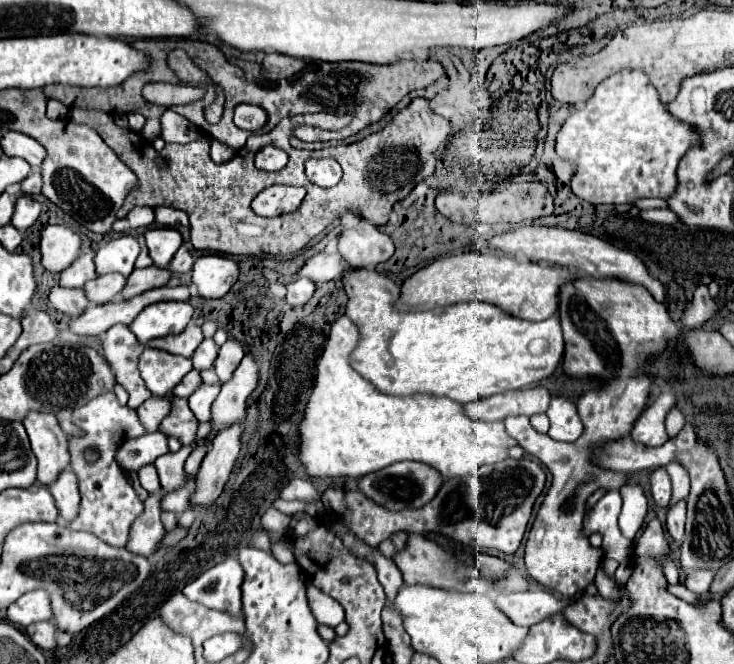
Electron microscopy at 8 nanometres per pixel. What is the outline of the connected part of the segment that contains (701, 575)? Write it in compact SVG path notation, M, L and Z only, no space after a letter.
M699 569L699 571L687 571L683 575L683 585L689 591L693 591L695 595L701 597L701 595L705 595L709 591L713 577L715 577L715 571L703 571L703 569Z

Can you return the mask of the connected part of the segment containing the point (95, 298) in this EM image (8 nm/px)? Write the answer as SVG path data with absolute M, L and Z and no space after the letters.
M111 273L111 275L101 275L93 281L89 281L83 289L93 303L111 303L115 299L115 295L119 295L123 291L125 283L127 283L127 277L123 277L119 273Z

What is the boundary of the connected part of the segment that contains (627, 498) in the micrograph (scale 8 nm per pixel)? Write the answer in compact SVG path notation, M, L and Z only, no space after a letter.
M635 483L620 489L622 509L619 515L619 529L623 537L634 540L641 529L648 510L648 500L643 489Z

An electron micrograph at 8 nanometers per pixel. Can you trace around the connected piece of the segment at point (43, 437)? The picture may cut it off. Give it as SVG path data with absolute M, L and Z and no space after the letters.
M31 411L25 415L23 425L31 441L31 451L39 463L37 481L41 485L51 485L69 465L69 437L51 413Z

